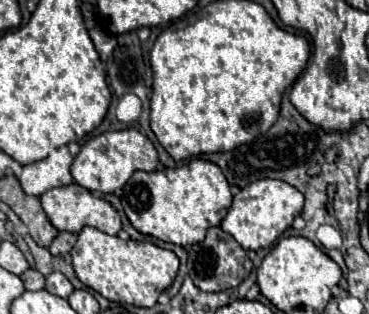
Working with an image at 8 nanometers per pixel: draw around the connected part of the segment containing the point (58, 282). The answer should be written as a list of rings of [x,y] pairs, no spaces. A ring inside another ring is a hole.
[[[51,272],[51,274],[47,276],[45,290],[51,292],[51,294],[57,294],[57,296],[61,296],[61,298],[67,298],[67,296],[73,292],[73,286],[71,286],[71,282],[67,280],[65,274],[61,274],[61,272]]]

